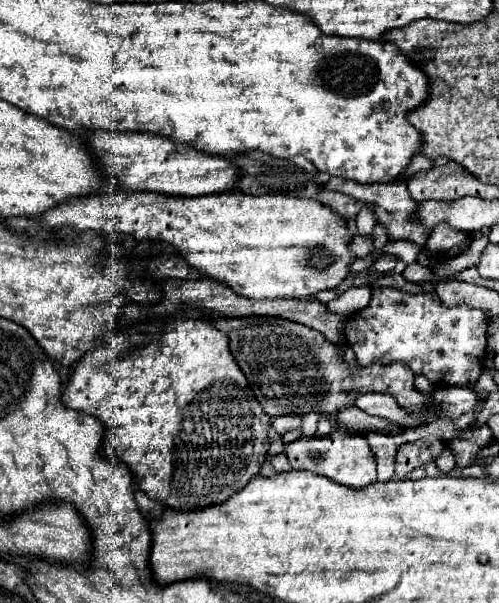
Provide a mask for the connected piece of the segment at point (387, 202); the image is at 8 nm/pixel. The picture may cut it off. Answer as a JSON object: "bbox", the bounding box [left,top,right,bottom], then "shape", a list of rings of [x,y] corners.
{"bbox":[325,181,431,247],"shape":[[[343,181],[341,185],[333,187],[331,183],[325,185],[325,189],[331,191],[341,191],[345,195],[351,195],[355,199],[359,199],[361,203],[365,203],[365,207],[369,207],[371,211],[375,211],[377,221],[383,223],[389,231],[389,239],[397,241],[397,239],[407,239],[417,243],[419,247],[425,245],[425,241],[429,239],[431,233],[427,233],[427,229],[419,229],[419,225],[411,225],[411,209],[415,209],[415,199],[411,199],[411,195],[407,193],[407,183],[405,181],[393,181],[393,183],[371,183],[371,185],[363,185],[357,181]]]}

